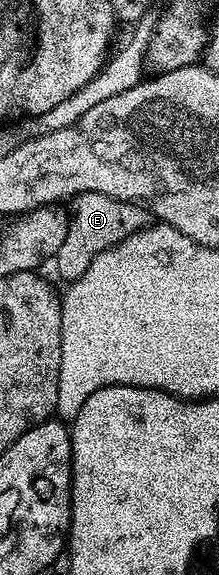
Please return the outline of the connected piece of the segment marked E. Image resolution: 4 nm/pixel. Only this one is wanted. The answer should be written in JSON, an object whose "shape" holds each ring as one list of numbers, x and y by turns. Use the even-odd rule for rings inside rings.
{"shape":[[79,194,72,199,71,206,73,210,71,209,67,236,55,259,57,270,65,277,66,283,83,276,83,272,87,272,87,264,91,264,95,256,99,256,107,248,119,245,127,240,127,236,145,229,151,222,151,215,144,206,135,202,124,202,106,194]]}

